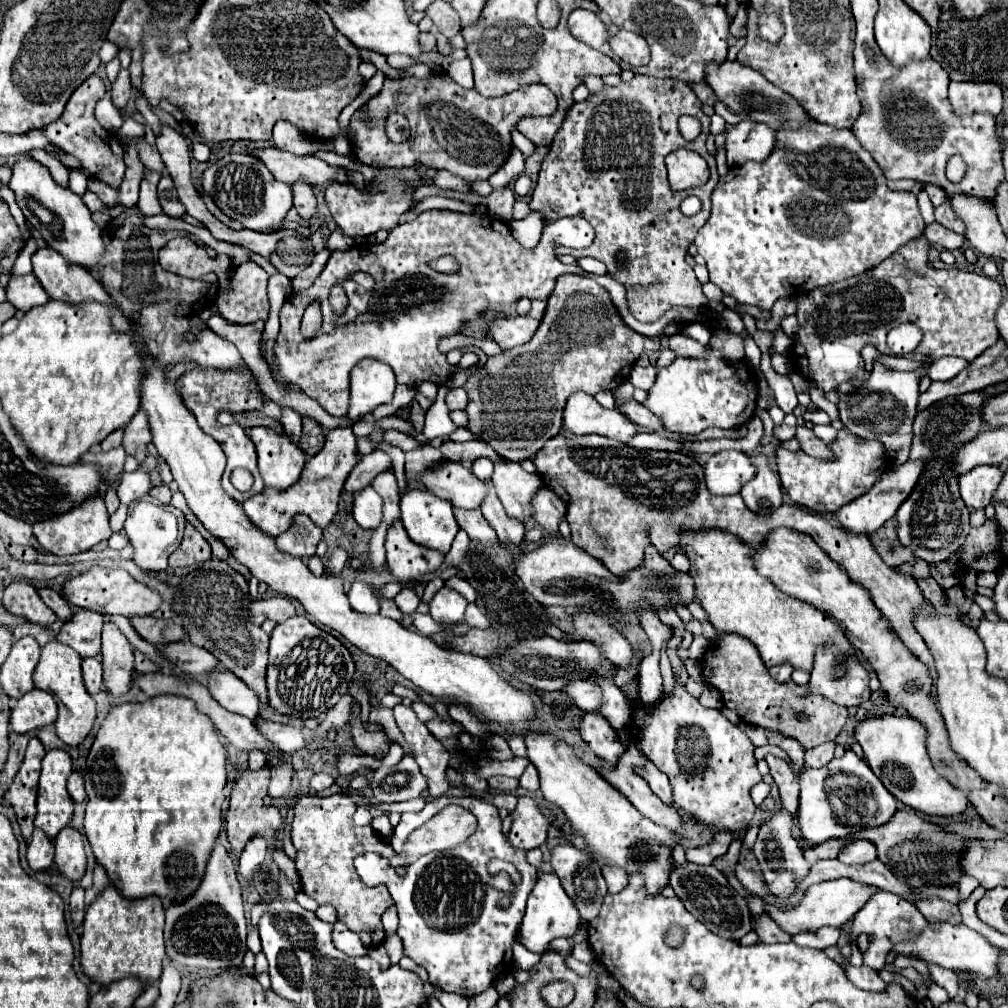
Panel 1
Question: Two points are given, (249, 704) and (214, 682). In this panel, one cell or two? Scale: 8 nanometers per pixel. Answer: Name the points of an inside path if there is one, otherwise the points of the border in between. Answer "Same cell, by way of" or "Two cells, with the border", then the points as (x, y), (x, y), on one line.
Same cell, by way of (232, 692)

